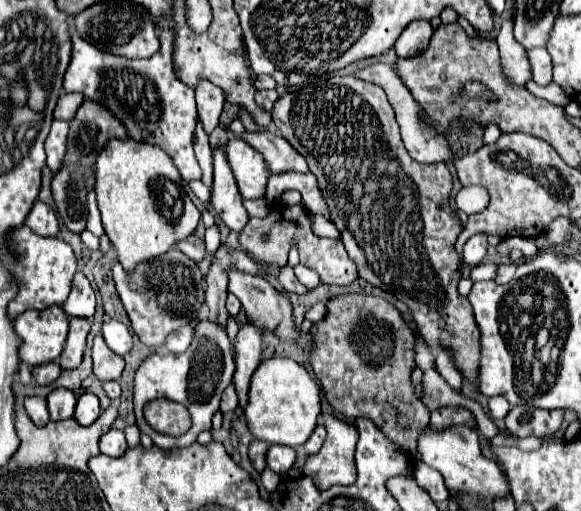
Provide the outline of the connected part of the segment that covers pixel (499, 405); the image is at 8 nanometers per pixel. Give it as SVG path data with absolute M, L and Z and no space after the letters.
M498 395L498 397L492 397L488 401L488 409L490 409L490 417L492 419L504 419L508 409L510 409L510 405L508 405L508 401L504 397Z

